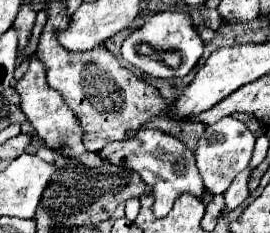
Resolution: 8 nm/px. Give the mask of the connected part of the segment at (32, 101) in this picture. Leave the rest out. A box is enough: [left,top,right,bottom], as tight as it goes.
[17,54,107,168]

